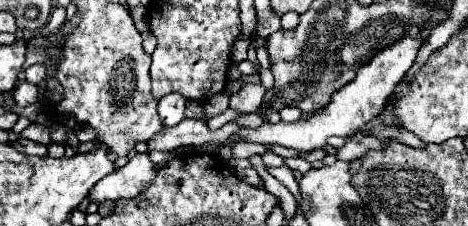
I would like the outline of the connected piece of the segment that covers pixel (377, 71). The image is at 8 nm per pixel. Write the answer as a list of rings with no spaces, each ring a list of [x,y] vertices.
[[[406,35],[402,41],[398,41],[398,45],[390,45],[390,49],[382,49],[382,53],[378,53],[378,57],[374,57],[374,61],[366,63],[358,71],[358,77],[354,77],[354,81],[350,85],[346,85],[346,89],[340,89],[338,93],[334,93],[330,97],[330,103],[324,105],[322,109],[314,111],[308,119],[298,119],[294,123],[280,121],[276,125],[264,121],[256,129],[240,127],[232,137],[236,137],[238,141],[250,141],[250,143],[282,145],[282,147],[290,147],[290,149],[296,149],[302,153],[322,149],[326,145],[326,141],[334,135],[336,137],[350,137],[362,125],[366,125],[368,121],[372,121],[374,117],[380,115],[380,111],[384,109],[394,87],[400,83],[404,73],[414,65],[414,59],[416,59],[420,47],[422,47],[422,41]]]

